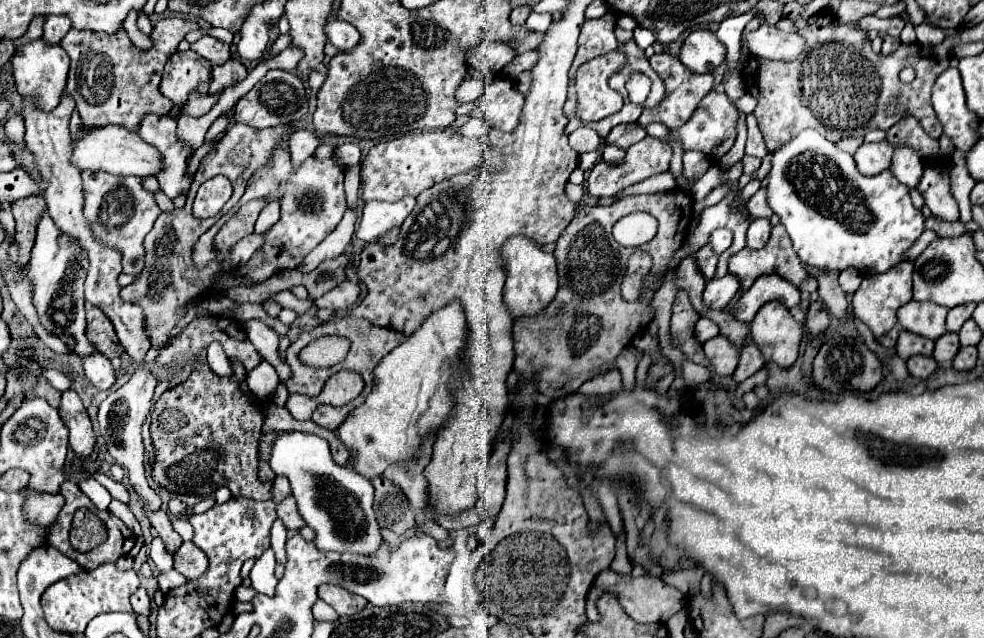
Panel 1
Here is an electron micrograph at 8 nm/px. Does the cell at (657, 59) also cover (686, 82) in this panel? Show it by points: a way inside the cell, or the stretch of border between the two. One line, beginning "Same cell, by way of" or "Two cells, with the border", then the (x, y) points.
Same cell, by way of (676, 63)

